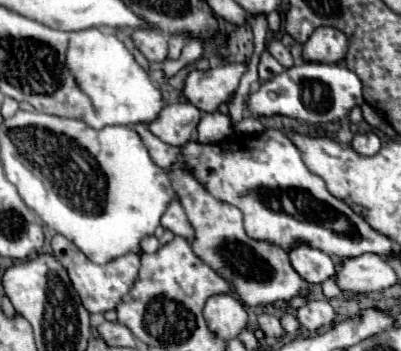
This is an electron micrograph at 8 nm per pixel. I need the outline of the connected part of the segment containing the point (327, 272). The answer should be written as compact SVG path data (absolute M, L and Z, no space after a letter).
M300 244L290 252L292 268L310 284L324 284L336 274L334 262L322 250Z

